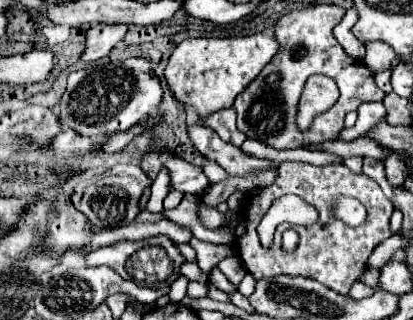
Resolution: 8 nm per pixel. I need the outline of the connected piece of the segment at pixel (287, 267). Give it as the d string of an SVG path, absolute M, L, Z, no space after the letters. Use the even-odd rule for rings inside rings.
M284 162L280 166L280 176L276 182L262 190L262 196L254 198L246 208L248 218L248 232L238 240L240 258L246 266L246 270L256 278L272 278L272 276L304 276L318 280L320 284L332 288L338 294L348 294L352 282L356 282L362 272L366 270L366 260L372 254L372 250L386 238L392 236L390 230L390 216L392 216L392 204L380 190L380 186L370 180L366 174L356 174L348 170L344 164L330 164L330 166L312 166L304 162ZM284 194L296 194L310 206L318 210L318 220L312 226L295 226L300 237L300 246L296 252L286 254L282 250L281 238L285 230L292 227L290 223L282 223L275 231L274 241L270 248L262 248L258 238L258 224L266 210L272 206L272 202ZM338 194L348 194L358 198L368 208L368 220L358 228L348 228L346 224L334 220L332 216L332 198Z

